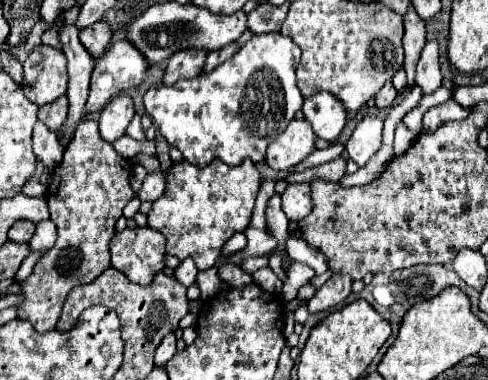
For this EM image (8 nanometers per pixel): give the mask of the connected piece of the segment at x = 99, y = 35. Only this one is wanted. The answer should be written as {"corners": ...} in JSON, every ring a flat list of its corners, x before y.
{"corners":[[100,20,100,22,96,22,94,26,88,26,86,30,82,30,82,32,78,34,78,38,80,38,82,46,90,52,90,56,92,56,92,58,98,58,100,54,104,54,106,46,110,44,112,32,110,32,108,24]]}

